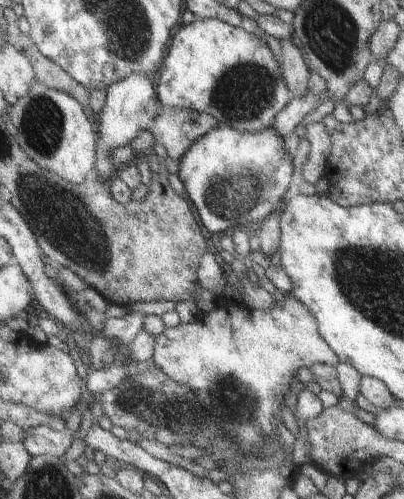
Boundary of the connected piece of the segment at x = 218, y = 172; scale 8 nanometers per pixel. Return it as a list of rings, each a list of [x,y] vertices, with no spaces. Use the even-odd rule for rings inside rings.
[[[219,124],[201,135],[183,153],[176,177],[183,183],[185,194],[195,206],[201,225],[213,238],[217,238],[225,229],[244,229],[249,223],[263,221],[269,217],[269,213],[273,213],[294,177],[291,159],[290,153],[283,149],[283,139],[273,131],[273,127],[265,127],[261,131],[237,131],[233,127]]]

